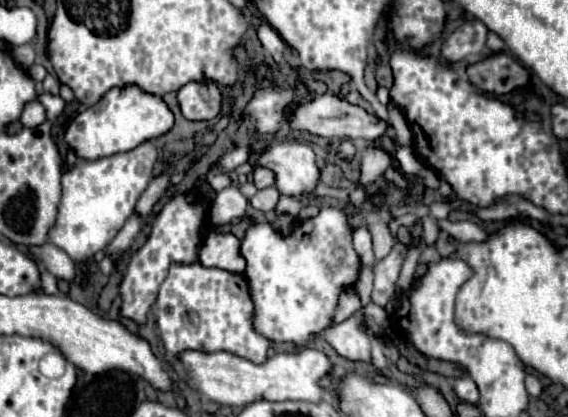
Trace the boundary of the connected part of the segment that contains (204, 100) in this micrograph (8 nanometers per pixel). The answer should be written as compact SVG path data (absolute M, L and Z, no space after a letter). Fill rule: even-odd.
M189 82L177 92L177 102L187 120L213 120L221 112L221 90L213 82Z

